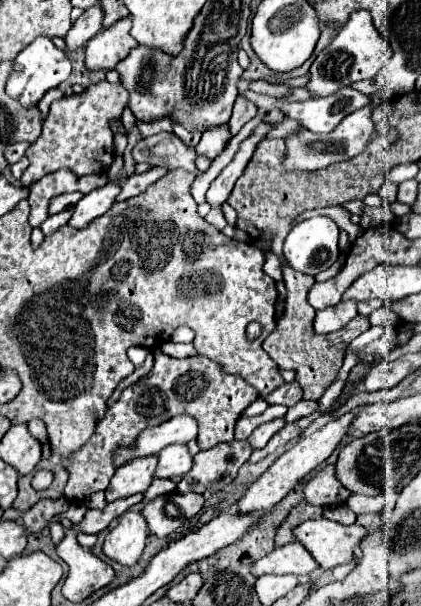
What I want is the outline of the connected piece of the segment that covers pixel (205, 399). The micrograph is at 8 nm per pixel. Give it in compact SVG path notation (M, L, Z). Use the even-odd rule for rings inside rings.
M158 347L152 349L154 353L154 367L152 371L142 377L136 385L124 389L120 399L110 405L104 417L96 423L96 433L88 439L84 449L78 449L64 461L68 469L68 483L64 495L70 501L86 501L96 491L106 491L112 475L114 465L110 463L112 449L120 445L132 445L138 433L150 425L158 425L168 421L176 415L190 415L198 421L198 447L202 451L222 443L232 441L232 427L240 419L242 411L258 399L258 393L252 385L248 385L239 375L225 374L219 365L210 361L208 357L188 357L188 359L174 359L164 355Z

